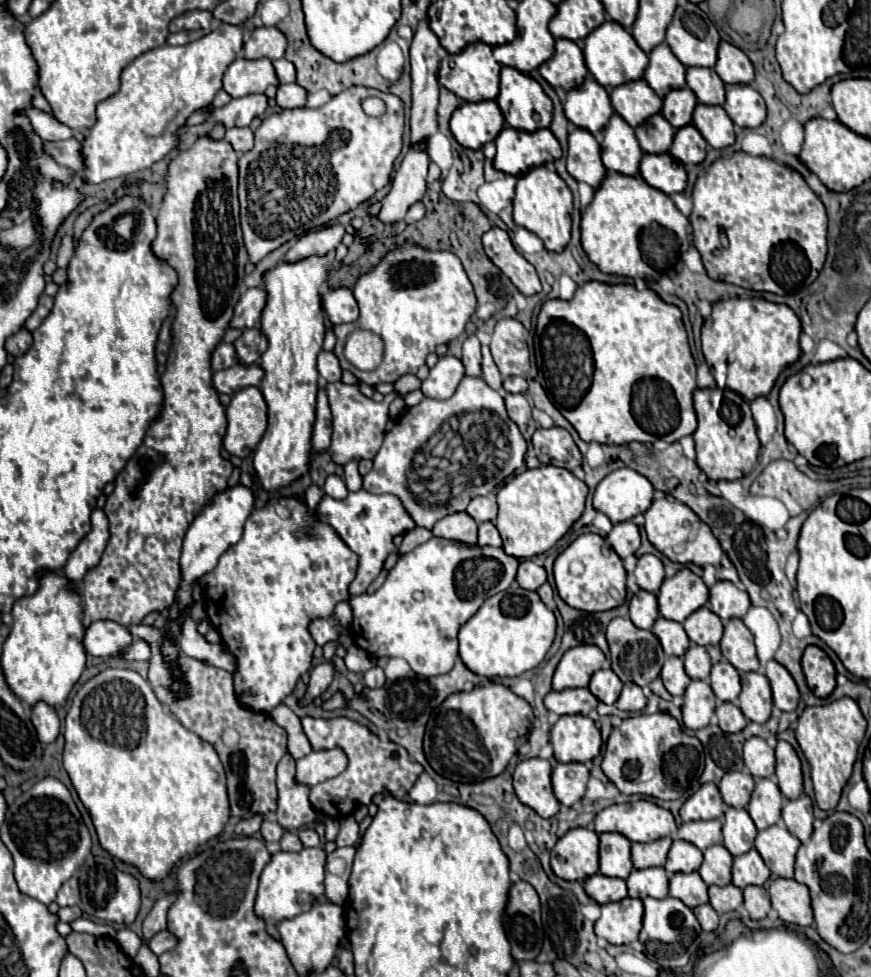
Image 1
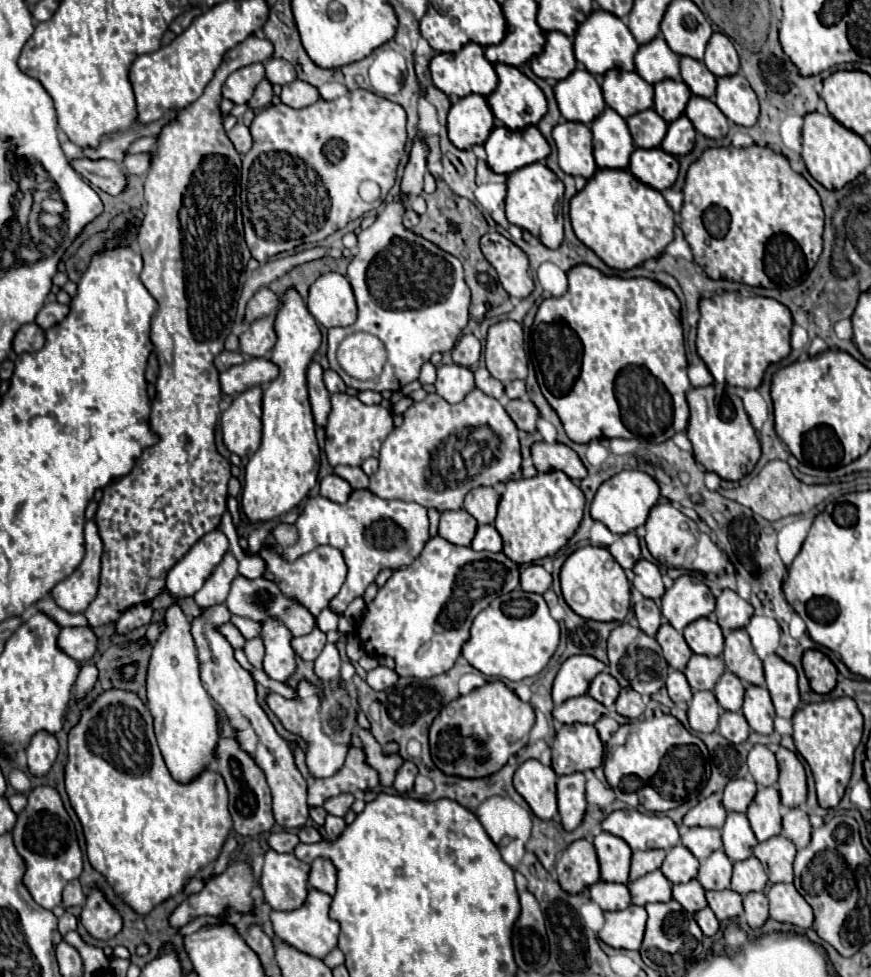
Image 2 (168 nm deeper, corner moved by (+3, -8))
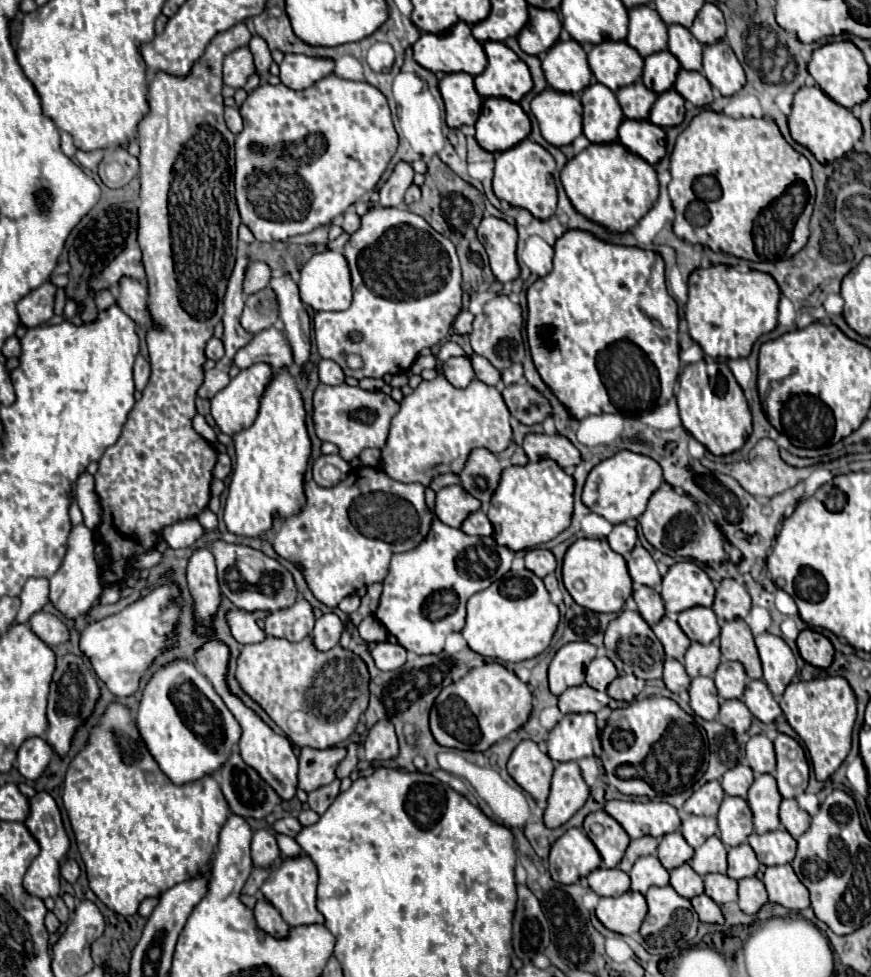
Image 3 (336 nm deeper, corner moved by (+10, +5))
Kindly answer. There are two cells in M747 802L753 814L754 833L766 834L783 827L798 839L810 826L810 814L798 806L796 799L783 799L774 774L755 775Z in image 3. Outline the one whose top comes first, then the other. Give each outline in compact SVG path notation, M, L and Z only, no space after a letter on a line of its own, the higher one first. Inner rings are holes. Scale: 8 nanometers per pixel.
M774 774L755 775L747 802L753 814L754 833L766 834L781 828L779 807L783 796L779 794Z
M783 799L779 807L781 827L798 839L810 826L810 814L798 806L796 799Z

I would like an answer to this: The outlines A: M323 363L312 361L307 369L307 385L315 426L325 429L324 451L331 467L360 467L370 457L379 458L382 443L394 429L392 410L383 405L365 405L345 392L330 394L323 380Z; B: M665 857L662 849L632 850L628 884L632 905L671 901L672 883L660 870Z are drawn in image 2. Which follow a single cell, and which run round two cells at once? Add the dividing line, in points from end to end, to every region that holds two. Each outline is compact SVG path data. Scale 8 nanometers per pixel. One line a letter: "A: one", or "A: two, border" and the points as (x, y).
A: two, border (330, 394), (329, 412), (325, 420), (325, 427)
B: two, border (659, 870), (651, 870), (629, 883)

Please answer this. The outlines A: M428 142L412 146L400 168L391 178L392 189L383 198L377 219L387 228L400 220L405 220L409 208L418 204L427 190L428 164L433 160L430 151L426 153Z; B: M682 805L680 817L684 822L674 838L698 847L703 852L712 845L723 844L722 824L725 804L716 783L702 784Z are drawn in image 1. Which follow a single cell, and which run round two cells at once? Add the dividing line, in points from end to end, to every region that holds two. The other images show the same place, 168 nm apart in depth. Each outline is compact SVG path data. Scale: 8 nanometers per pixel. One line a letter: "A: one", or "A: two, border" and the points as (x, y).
A: one
B: two, border (721, 819), (694, 819), (684, 822)

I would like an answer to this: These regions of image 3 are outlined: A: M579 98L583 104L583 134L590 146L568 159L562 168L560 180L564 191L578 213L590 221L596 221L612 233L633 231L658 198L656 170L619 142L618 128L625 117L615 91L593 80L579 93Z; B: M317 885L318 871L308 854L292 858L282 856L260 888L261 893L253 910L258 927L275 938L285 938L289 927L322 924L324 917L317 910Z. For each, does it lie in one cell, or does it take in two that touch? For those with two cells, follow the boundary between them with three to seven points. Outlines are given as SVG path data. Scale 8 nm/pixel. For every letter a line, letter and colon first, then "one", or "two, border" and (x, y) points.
A: two, border (618, 141), (610, 141), (607, 144), (590, 143)
B: two, border (260, 896), (262, 895), (276, 908), (289, 926)

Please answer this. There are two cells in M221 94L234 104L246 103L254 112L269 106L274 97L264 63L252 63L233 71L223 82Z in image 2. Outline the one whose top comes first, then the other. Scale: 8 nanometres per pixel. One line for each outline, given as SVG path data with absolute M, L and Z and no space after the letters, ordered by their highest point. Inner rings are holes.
M252 63L252 65L237 69L223 82L222 98L229 99L234 104L247 103L255 92L257 84L265 78L264 63Z
M265 78L261 83L257 84L255 92L253 92L251 99L249 99L249 102L246 104L249 105L249 108L254 112L258 112L258 110L271 104L272 97L274 97L272 93L272 83L269 83L269 80Z

